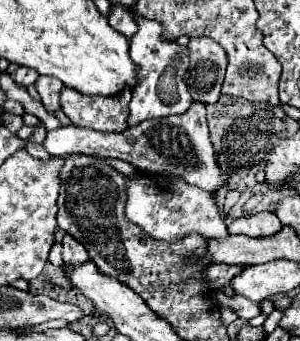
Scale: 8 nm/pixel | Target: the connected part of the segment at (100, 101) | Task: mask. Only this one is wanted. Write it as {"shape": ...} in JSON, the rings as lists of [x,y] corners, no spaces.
{"shape":[[[64,89],[60,95],[60,107],[76,127],[90,127],[106,133],[120,133],[128,127],[128,103],[132,99],[130,89],[124,89],[118,97],[82,95],[76,89]]]}

